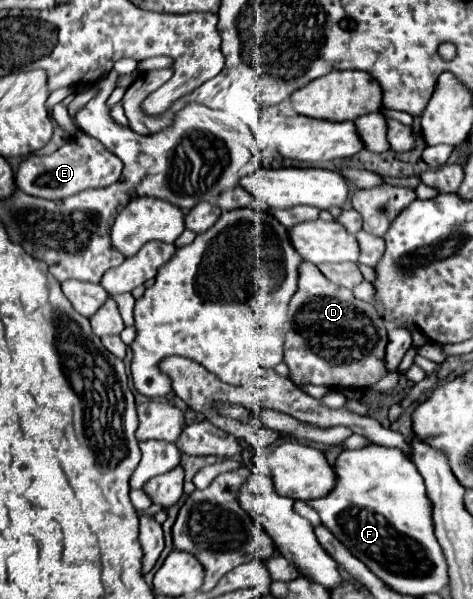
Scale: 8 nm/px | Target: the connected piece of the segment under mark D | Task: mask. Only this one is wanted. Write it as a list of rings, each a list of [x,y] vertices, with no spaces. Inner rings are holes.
[[[302,262],[298,268],[298,290],[290,298],[284,332],[284,362],[290,368],[288,378],[294,384],[318,384],[334,390],[366,390],[388,374],[384,360],[388,336],[382,314],[376,310],[376,306],[356,300],[352,290],[328,282],[328,278],[324,278],[322,272],[310,262]]]

